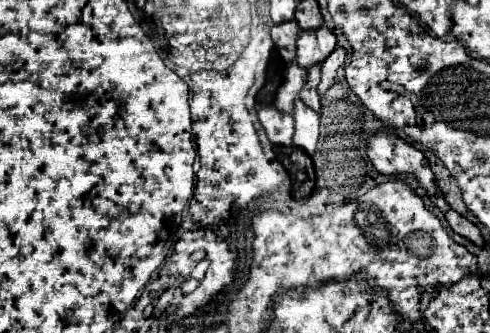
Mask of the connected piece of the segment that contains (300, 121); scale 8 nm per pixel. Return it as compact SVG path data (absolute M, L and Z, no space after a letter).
M296 100L296 108L294 108L294 146L302 148L308 156L314 156L316 152L316 144L320 138L320 116L310 110L306 104L302 104L302 100Z

